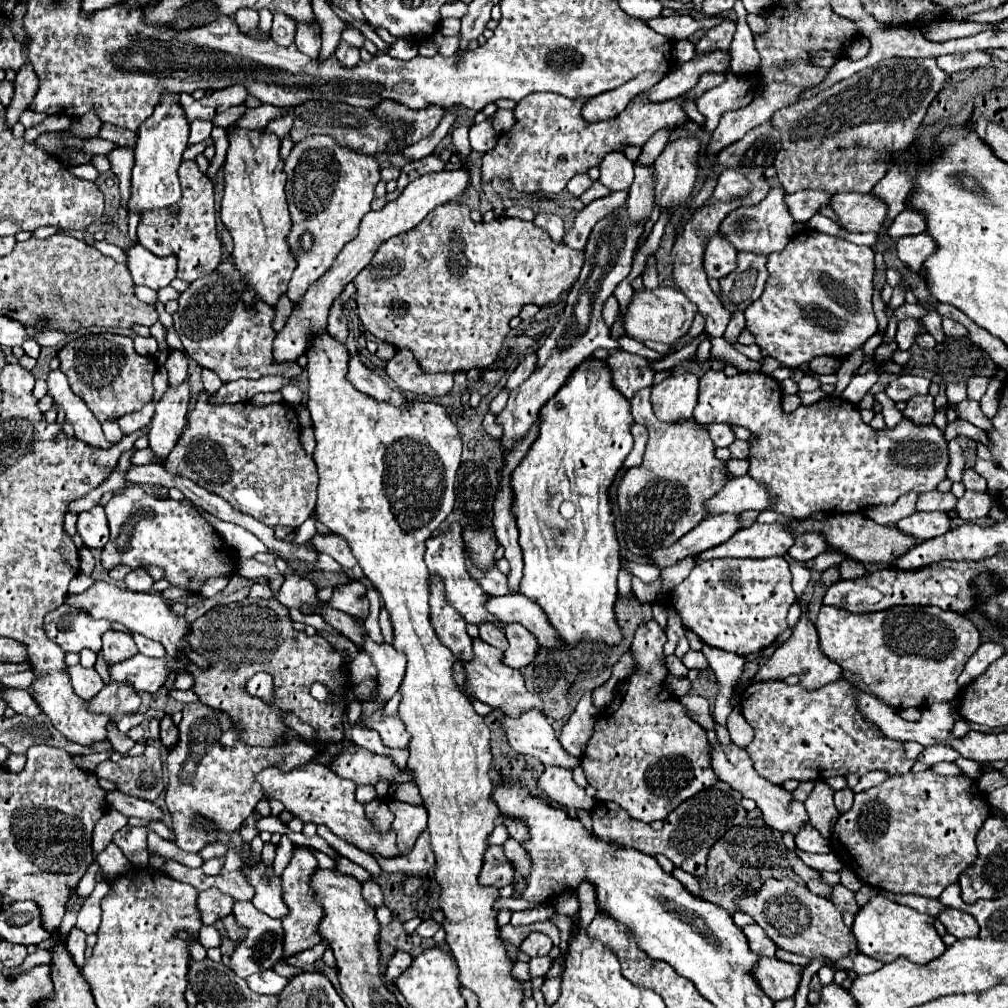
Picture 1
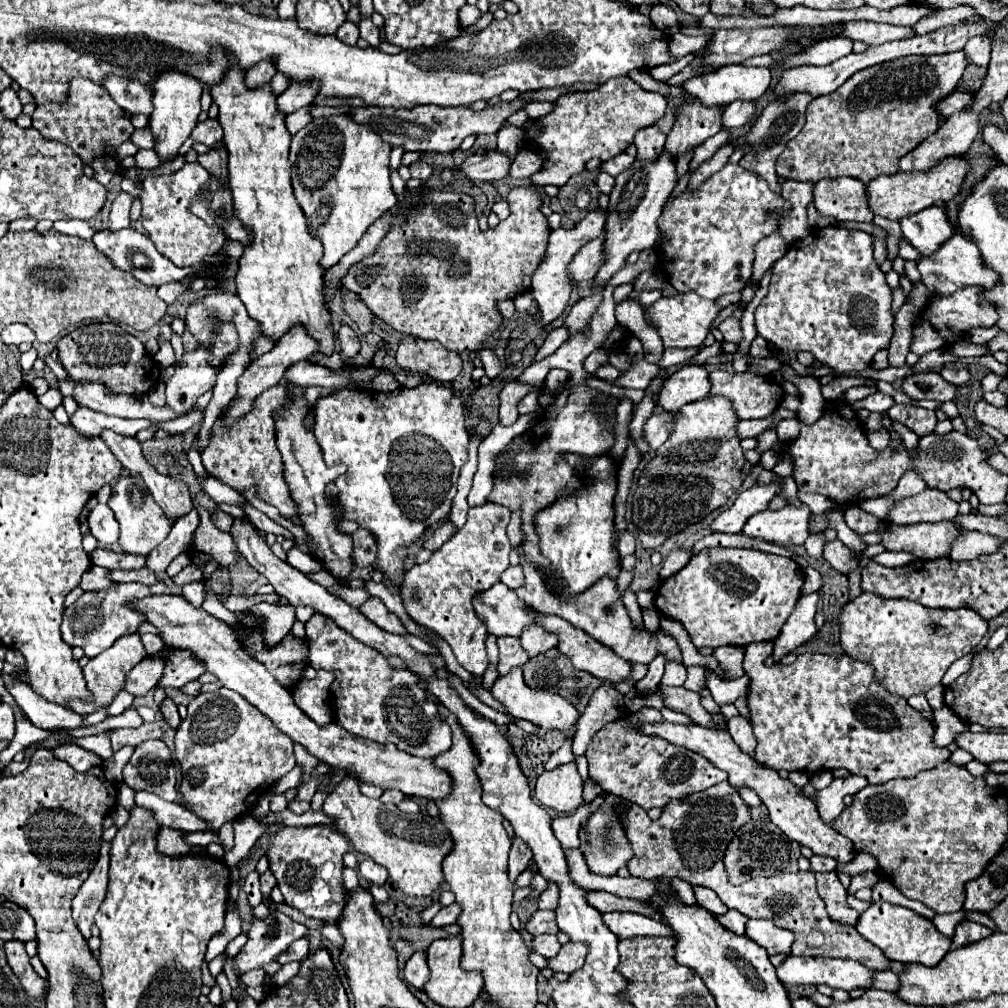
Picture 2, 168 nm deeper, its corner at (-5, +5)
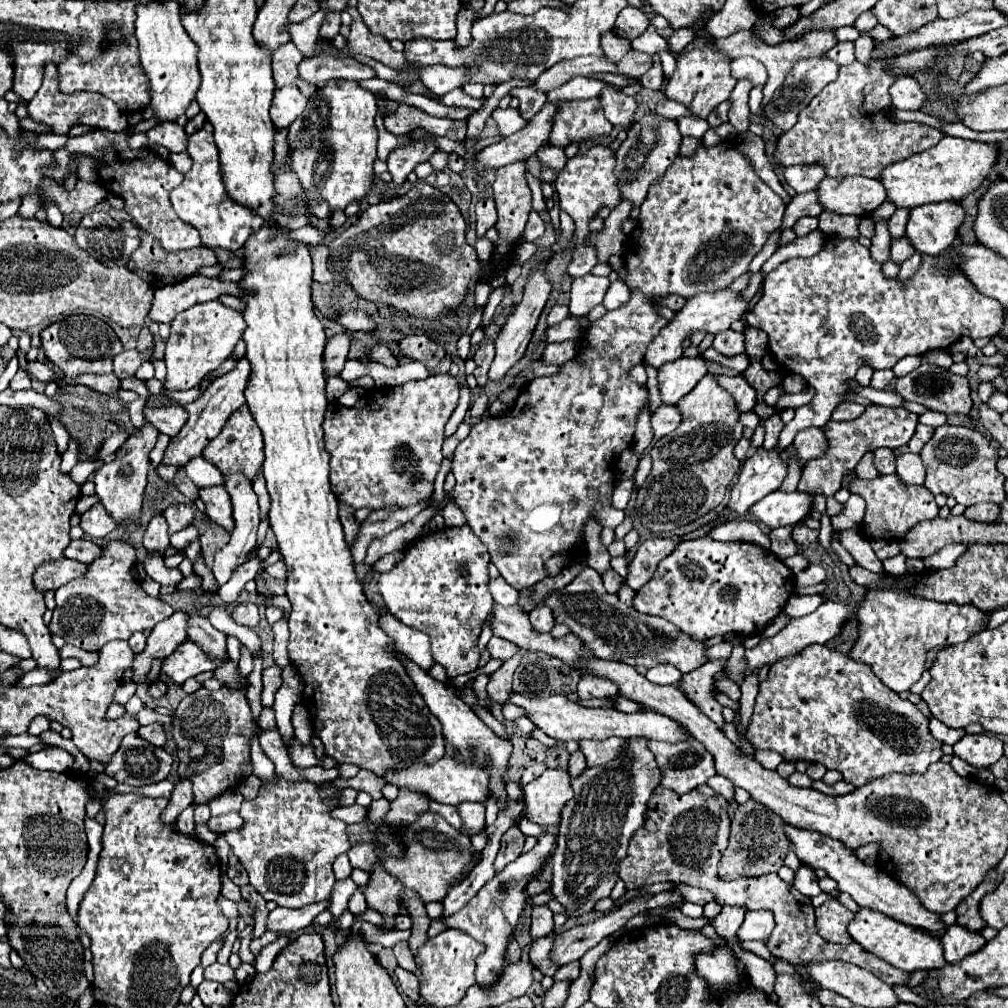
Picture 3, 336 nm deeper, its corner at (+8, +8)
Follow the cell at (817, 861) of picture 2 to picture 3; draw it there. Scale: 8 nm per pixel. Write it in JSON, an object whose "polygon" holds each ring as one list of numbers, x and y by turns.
{"polygon":[[801,865,801,869,795,873,795,883,793,883,793,885,795,885,797,891,803,893,805,897,817,897,819,893,823,893,823,891,819,889,819,885,817,885,817,875,815,875,815,871,813,871,811,867,807,867,807,865]]}

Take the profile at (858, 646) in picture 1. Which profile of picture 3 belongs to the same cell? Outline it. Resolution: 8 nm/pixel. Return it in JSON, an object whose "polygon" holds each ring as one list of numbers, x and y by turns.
{"polygon":[[891,589,867,591,857,611,859,639,849,655,871,665,873,673,879,675,881,681,895,693,909,691,909,687,919,681,921,673,925,671,925,653,929,649,963,643,975,633,983,631,989,623,989,615,973,605,935,603,919,595]]}

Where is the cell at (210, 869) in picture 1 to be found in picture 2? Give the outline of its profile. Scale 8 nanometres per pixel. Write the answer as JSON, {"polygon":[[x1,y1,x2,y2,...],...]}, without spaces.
{"polygon":[[230,822,230,824,224,824,224,826,220,828,218,838,222,840,222,846,224,846,224,850,226,850,226,852,234,848,234,832,232,832,232,822]]}

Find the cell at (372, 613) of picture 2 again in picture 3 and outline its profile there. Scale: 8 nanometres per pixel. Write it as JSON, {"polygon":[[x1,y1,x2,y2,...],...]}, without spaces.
{"polygon":[[383,615,379,619,381,629,397,643,397,649,407,653,411,661,415,661,421,669,431,669,435,665,429,649,429,637,423,631,417,631,409,625,403,625,393,615]]}

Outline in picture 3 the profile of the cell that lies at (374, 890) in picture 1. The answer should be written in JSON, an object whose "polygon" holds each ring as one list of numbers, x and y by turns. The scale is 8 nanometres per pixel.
{"polygon":[[371,841,353,845,353,847,347,851,347,855,349,855,353,867,361,867,361,869,365,869,365,871,369,871,369,867,373,865,373,861,377,859,377,851,375,851,375,845,373,845]]}

